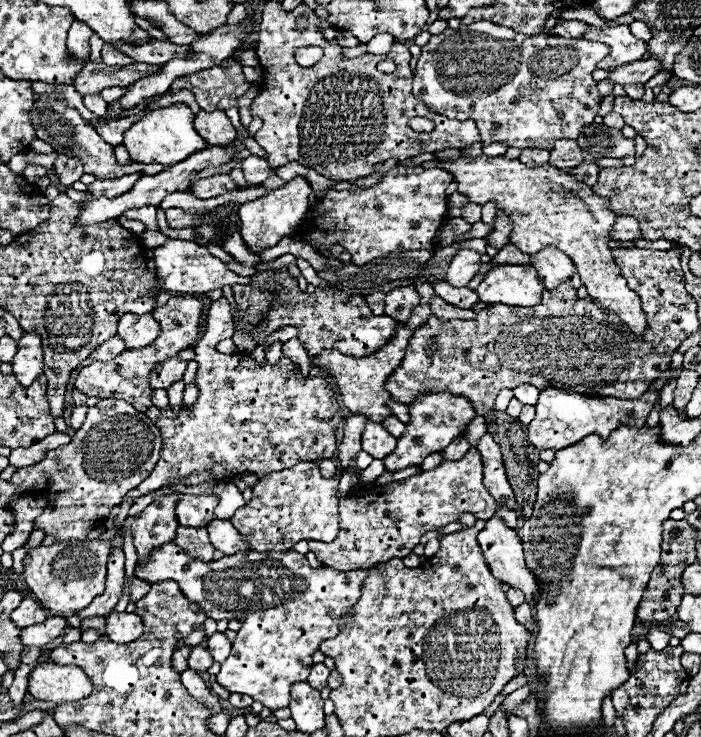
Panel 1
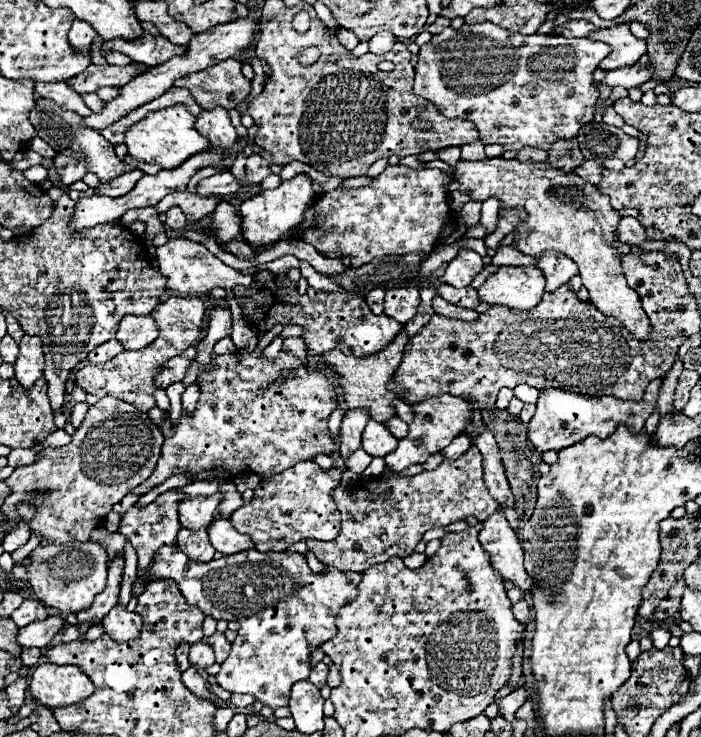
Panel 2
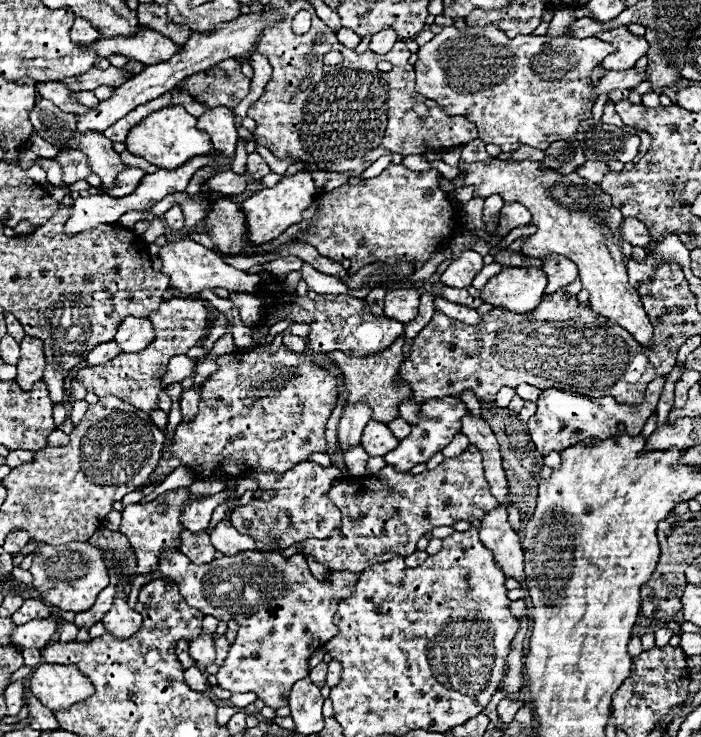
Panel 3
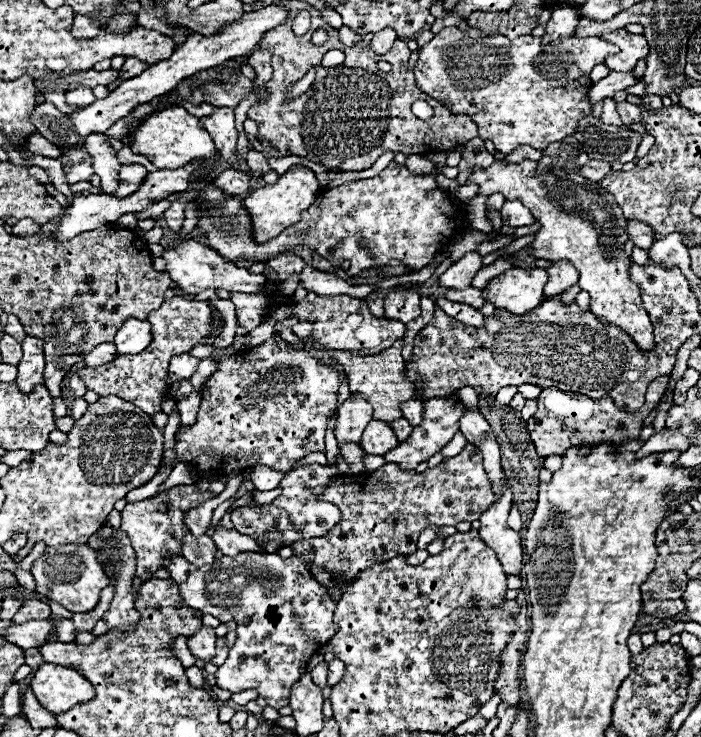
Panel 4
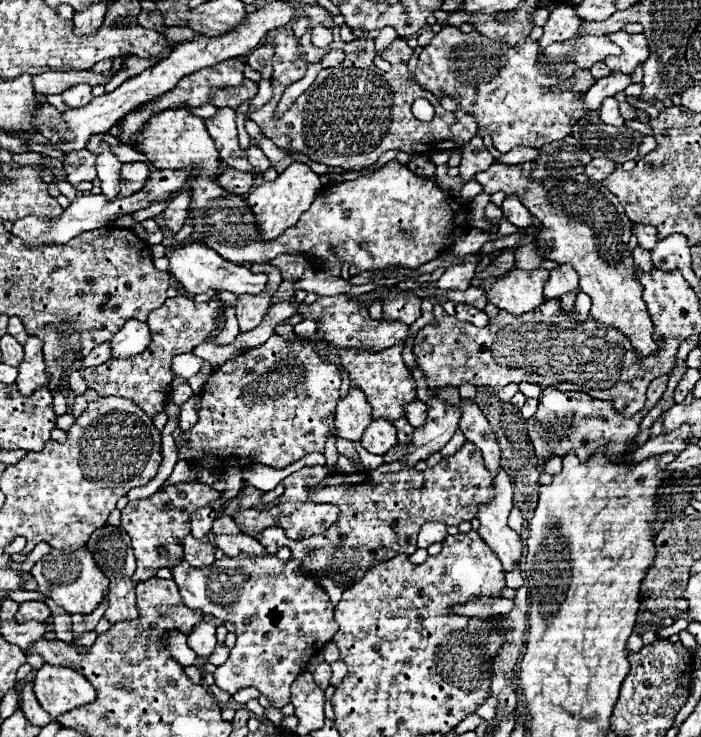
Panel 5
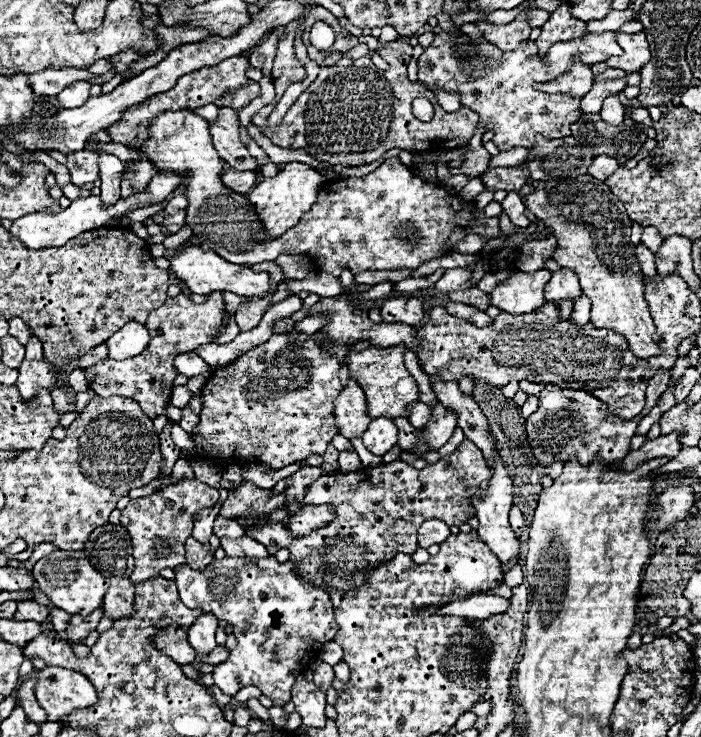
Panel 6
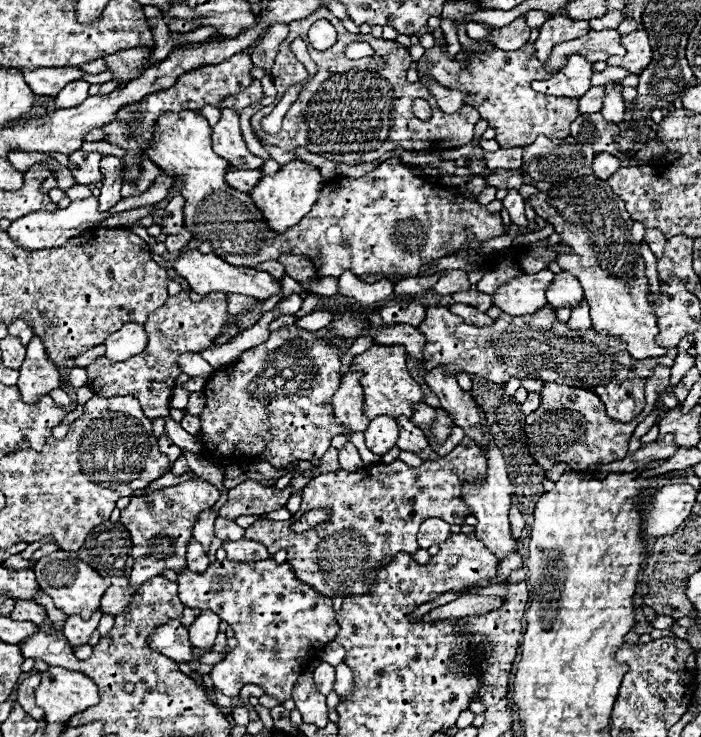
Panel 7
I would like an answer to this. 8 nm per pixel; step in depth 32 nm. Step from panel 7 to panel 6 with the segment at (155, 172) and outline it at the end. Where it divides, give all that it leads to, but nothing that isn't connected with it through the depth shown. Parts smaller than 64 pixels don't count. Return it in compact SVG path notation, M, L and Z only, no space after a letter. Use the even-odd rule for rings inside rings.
M140 160L132 164L132 168L124 172L124 178L122 178L122 196L130 196L144 190L154 178L154 172L156 172L156 166L150 160Z

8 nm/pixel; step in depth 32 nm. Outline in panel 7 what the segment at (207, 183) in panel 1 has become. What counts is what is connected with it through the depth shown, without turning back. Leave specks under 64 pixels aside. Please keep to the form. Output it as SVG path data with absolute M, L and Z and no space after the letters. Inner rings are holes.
M232 168L228 172L228 184L232 184L232 188L238 188L240 192L252 192L252 188L262 180L262 176L264 176L262 168L254 168L254 170Z

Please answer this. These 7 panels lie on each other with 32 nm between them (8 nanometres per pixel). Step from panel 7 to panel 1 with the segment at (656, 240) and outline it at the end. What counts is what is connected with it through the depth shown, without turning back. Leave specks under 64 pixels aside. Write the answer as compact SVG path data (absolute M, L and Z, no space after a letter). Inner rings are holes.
M618 216L614 230L612 230L612 238L614 240L622 240L622 242L634 242L634 240L642 240L642 232L640 226L636 222L636 218L632 216Z

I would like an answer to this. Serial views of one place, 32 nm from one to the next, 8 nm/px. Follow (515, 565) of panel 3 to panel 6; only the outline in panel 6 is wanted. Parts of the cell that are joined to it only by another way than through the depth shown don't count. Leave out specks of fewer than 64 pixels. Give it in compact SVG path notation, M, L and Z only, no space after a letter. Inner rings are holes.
M496 454L496 456L494 456L494 464L492 464L492 468L490 468L490 482L488 482L488 486L484 488L482 498L472 496L472 498L470 498L470 504L474 506L476 518L480 520L480 526L478 526L476 534L478 534L480 540L500 558L500 562L508 562L510 558L518 556L518 552L520 552L520 542L518 542L516 534L512 532L512 528L510 528L510 524L508 524L508 512L510 512L510 506L512 506L512 496L514 496L512 480L510 480L510 476L506 474L506 468L504 468L504 464L502 464L500 454Z

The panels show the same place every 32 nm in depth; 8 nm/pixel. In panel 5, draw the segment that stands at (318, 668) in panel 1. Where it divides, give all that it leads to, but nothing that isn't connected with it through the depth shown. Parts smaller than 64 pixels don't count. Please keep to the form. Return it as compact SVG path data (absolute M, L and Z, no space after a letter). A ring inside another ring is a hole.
M322 662L316 670L314 670L314 682L322 688L322 690L326 690L328 686L330 686L330 678L332 678L332 670L330 670L330 664L326 664L326 662Z

